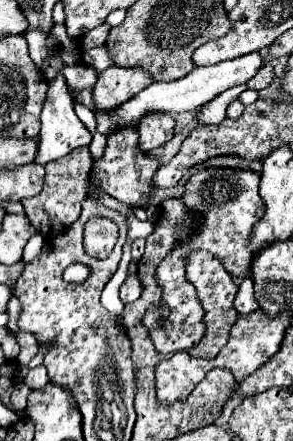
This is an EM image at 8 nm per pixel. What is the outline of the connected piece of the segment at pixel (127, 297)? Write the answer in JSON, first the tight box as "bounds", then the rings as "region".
{"bounds":[119,276,141,304],"region":[[[129,276],[129,278],[123,282],[123,286],[121,286],[121,290],[119,290],[119,296],[121,296],[121,302],[123,302],[123,304],[135,302],[135,300],[141,296],[139,278],[137,278],[137,276]]]}

